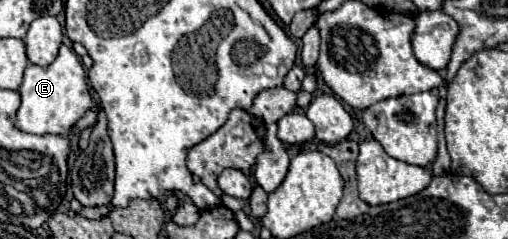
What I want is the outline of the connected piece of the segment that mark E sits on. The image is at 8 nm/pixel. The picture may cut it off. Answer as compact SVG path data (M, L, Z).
M66 45L60 47L56 61L48 67L28 63L18 93L22 97L22 103L16 113L16 127L32 135L68 135L74 123L92 107L86 71L74 49Z

